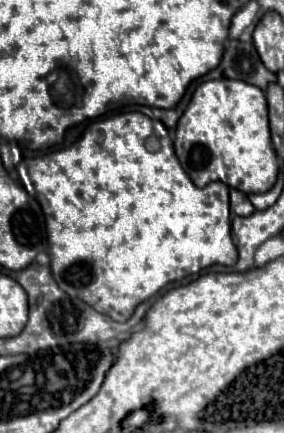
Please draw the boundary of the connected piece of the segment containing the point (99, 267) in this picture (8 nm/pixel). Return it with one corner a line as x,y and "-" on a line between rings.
138,111
112,115
108,119
90,123
80,141
72,143
66,149
46,153
42,157
24,158
17,166
17,172
27,193
40,203
40,207
44,211
48,245
50,245
48,253
50,253
50,261
52,261
50,267
52,267
52,275
54,275
58,287
64,293
68,293
70,297
78,297
78,299
86,301
92,309
98,309
98,313
102,313
114,321
126,321
138,303
156,295
168,283
180,281
188,275
196,275
210,265
234,265
238,259
238,251
236,251
234,241
232,241
230,188
228,185
224,185
222,181
214,181
214,183
208,183
204,189
196,187
190,181
190,177
186,175
186,171
180,167
180,163
174,155
174,147
172,147
172,139
168,137
168,129
160,121
152,121
150,117
146,117

